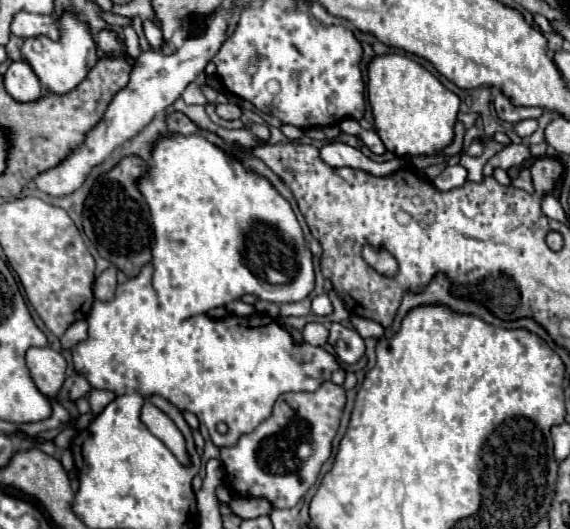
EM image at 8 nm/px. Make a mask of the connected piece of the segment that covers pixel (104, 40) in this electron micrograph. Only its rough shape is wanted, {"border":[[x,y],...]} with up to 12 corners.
{"border":[[111,31],[99,33],[99,47],[107,53],[119,53],[121,43]]}

